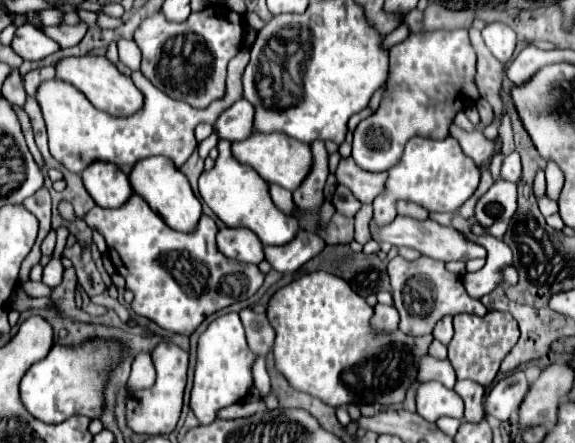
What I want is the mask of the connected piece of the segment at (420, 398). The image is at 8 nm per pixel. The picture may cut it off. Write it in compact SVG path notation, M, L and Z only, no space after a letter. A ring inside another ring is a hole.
M424 382L418 386L416 410L424 420L434 424L442 416L462 418L464 402L454 390L448 390L438 382Z

